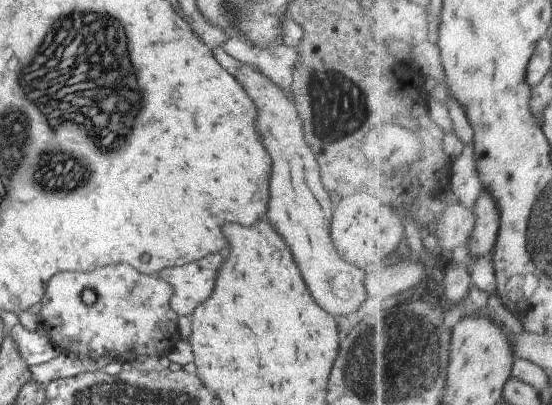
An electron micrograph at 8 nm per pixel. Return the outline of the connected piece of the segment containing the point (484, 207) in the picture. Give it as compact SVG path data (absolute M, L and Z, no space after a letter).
M485 187L481 199L476 206L478 221L477 229L469 240L471 253L475 257L489 257L495 249L501 231L501 209L495 195Z

